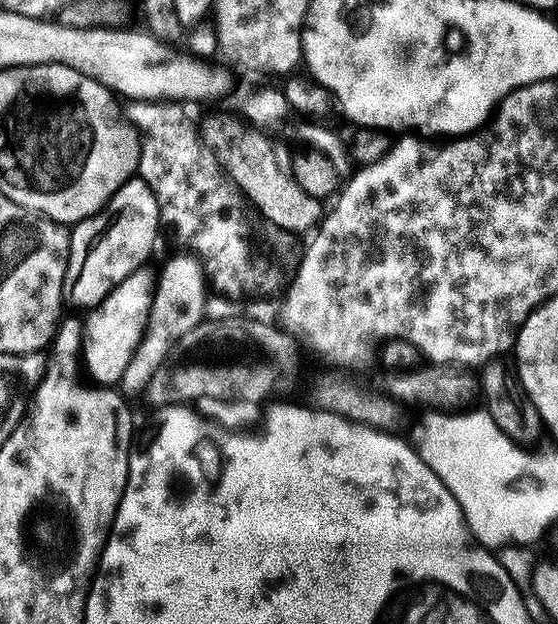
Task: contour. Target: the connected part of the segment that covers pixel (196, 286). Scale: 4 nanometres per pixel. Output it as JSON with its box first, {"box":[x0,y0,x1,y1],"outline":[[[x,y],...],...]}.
{"box":[118,255,208,400],"outline":[[[185,255],[172,257],[158,272],[148,327],[118,383],[121,393],[127,399],[132,400],[132,397],[140,395],[149,386],[163,366],[173,344],[181,343],[186,332],[197,329],[201,325],[199,322],[203,321],[204,301],[208,297],[203,267],[198,258]]]}

